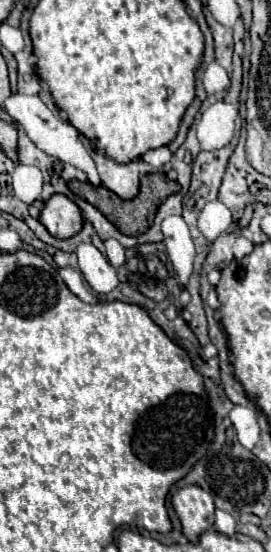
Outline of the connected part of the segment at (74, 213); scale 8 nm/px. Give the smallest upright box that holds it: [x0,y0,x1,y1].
[38,194,82,238]

